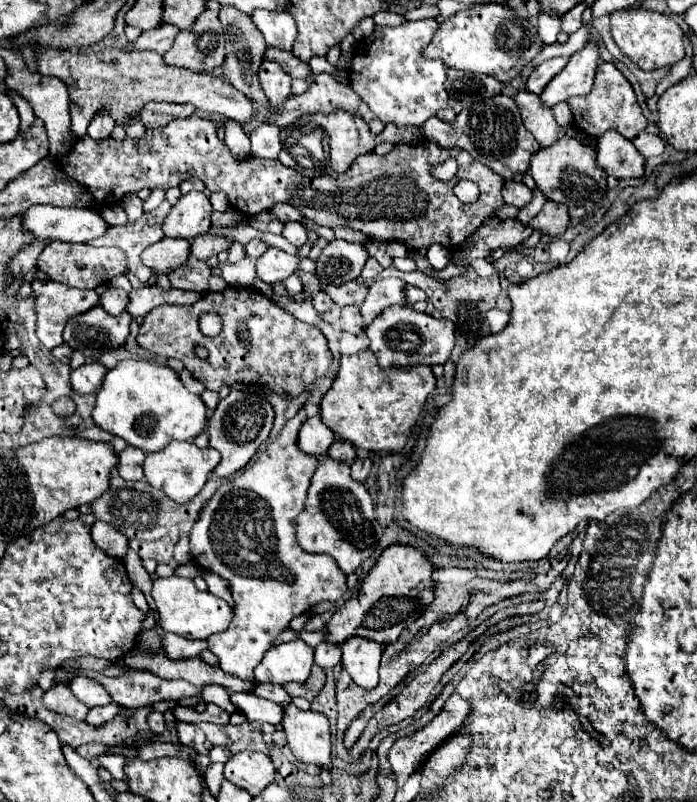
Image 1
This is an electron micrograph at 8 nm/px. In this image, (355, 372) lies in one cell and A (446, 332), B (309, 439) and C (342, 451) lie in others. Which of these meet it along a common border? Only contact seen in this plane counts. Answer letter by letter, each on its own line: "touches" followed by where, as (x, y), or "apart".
A: touches (395, 366)
B: touches (327, 426)
C: touches (346, 442)

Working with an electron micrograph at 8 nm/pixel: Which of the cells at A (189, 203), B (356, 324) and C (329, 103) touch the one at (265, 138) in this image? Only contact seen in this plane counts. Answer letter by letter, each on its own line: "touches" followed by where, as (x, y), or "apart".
A: apart
B: apart
C: touches (274, 124)

